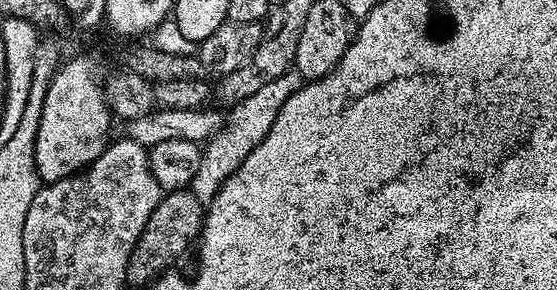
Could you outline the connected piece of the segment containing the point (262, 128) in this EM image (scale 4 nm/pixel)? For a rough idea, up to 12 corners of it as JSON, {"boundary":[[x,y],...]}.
{"boundary":[[286,72],[227,110],[190,186],[213,195],[306,81]]}

